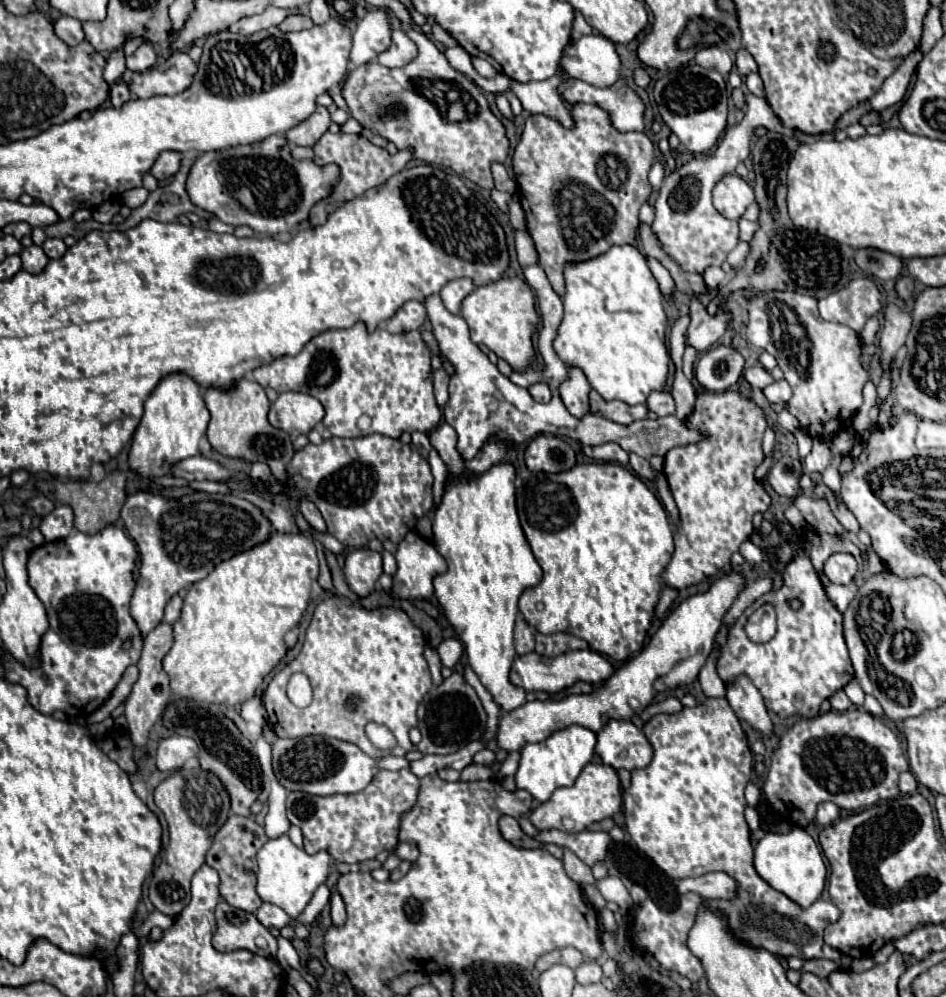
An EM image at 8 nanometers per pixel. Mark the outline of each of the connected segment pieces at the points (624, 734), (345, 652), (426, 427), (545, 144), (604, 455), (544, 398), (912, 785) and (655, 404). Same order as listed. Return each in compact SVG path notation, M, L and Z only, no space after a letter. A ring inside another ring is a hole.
M611 719L597 733L597 755L613 769L639 769L649 765L653 749L643 731L627 719Z
M325 597L311 615L301 653L287 667L283 667L263 691L263 705L269 713L271 729L275 731L277 737L289 737L289 739L299 739L307 735L327 735L341 741L349 741L355 743L363 753L367 753L373 759L381 759L387 755L397 755L397 757L407 755L413 749L413 743L409 741L409 729L417 725L417 705L433 685L427 661L423 657L423 645L425 637L421 629L415 627L407 617L407 613L401 609L383 607L367 611L363 607L343 605L337 597ZM297 671L305 673L313 687L313 701L303 709L295 707L287 697L287 681ZM369 721L387 725L397 737L397 747L391 751L375 749L363 731L365 723Z
M363 323L355 329L335 329L313 337L299 355L275 359L271 365L253 371L255 381L261 387L273 387L277 393L297 391L317 397L325 407L323 427L327 427L337 437L365 437L379 433L383 437L399 439L401 433L429 433L441 421L441 411L433 395L433 375L431 375L431 351L421 341L419 331L409 331L403 335L393 335L385 329L375 329L369 333ZM361 417L369 417L369 429L359 427Z
M577 103L571 107L571 115L575 129L565 129L543 115L531 115L513 155L527 231L559 297L565 295L563 267L567 263L593 259L613 245L635 243L639 207L651 195L647 173L655 161L651 139L645 133L617 131L603 109Z
M605 443L599 447L585 447L585 455L595 457L595 459L603 459L603 461L617 461L621 465L629 463L629 453L625 449L621 449L617 443Z
M533 383L533 387L529 387L527 391L539 403L549 403L551 401L551 389L549 389L547 383Z
M911 771L901 773L901 777L899 777L899 789L901 789L903 795L913 795L917 791L917 781L915 781L915 777L913 777Z
M667 391L651 393L651 397L647 399L647 407L649 407L649 411L657 413L659 417L675 413L675 401L673 401L673 397Z

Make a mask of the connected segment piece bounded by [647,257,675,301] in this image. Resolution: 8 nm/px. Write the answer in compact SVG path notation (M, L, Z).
M647 259L647 263L649 263L649 269L653 271L653 277L657 279L657 283L659 283L659 287L661 287L661 293L663 295L667 295L669 297L669 301L673 301L673 279L671 279L671 275L669 275L669 271L657 261L657 259Z

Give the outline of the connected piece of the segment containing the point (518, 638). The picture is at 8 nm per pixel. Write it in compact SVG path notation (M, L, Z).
M521 615L517 617L517 623L515 623L515 649L517 649L517 655L527 655L535 649L533 629L525 623Z

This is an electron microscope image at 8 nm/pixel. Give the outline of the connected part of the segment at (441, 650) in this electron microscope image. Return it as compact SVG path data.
M445 639L439 643L437 647L437 653L441 657L441 663L443 667L455 667L455 663L461 659L463 655L463 649L461 649L461 643L457 639Z

